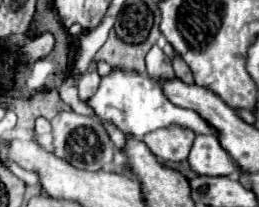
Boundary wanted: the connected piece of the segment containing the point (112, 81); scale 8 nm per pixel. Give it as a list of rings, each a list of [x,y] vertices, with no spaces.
[[[118,69],[114,73],[102,77],[102,83],[100,83],[96,95],[88,101],[88,105],[96,111],[96,115],[100,119],[112,121],[122,133],[128,133],[134,137],[144,137],[146,133],[156,131],[160,127],[170,127],[172,123],[182,129],[190,129],[196,135],[200,135],[200,133],[214,133],[216,135],[216,129],[212,125],[208,125],[198,113],[172,105],[162,95],[162,89],[154,79],[150,79],[148,75],[140,75],[136,71]]]

